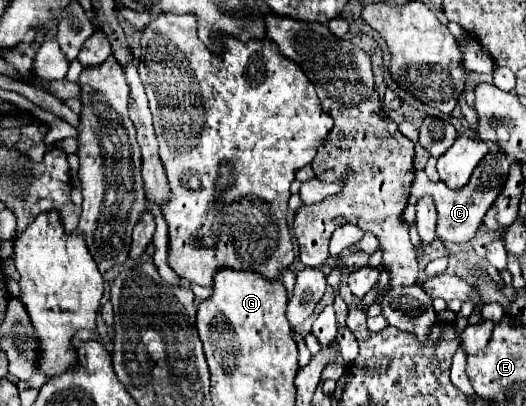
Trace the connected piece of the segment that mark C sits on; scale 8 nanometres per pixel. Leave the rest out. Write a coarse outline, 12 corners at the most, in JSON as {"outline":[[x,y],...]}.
{"outline":[[489,152],[461,192],[437,184],[437,236],[467,242],[509,172]]}

